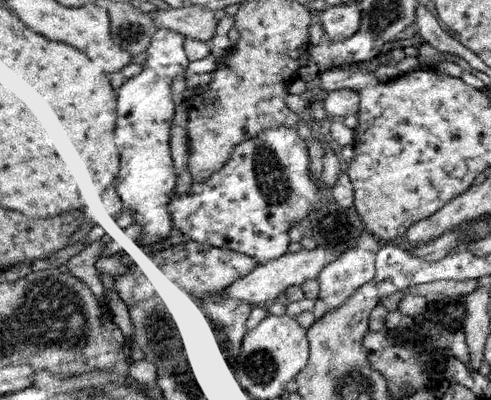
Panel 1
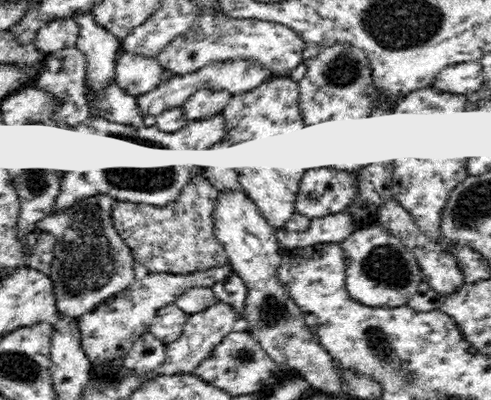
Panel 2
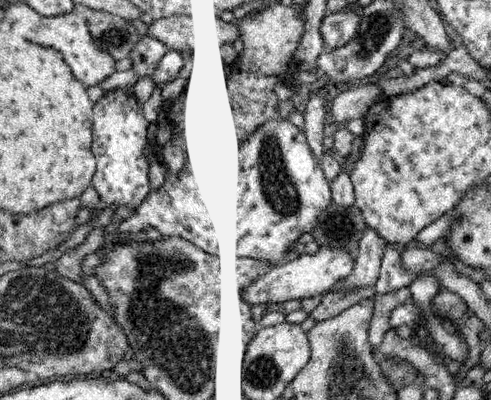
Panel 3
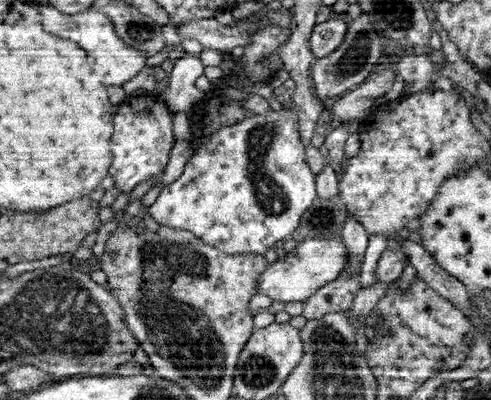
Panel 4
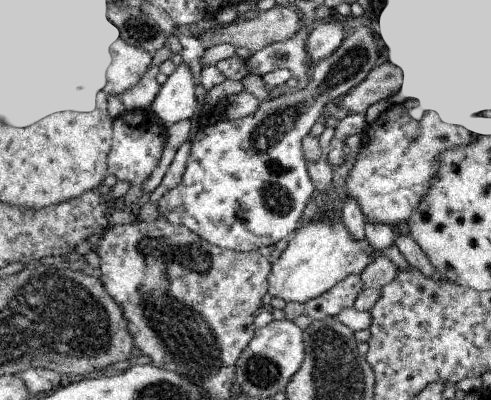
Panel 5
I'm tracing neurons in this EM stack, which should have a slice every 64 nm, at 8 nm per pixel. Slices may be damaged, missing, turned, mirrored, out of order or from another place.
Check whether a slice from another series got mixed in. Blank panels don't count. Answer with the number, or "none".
2

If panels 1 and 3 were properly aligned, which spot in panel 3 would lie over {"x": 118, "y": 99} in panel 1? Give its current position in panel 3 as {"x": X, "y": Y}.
{"x": 93, "y": 107}

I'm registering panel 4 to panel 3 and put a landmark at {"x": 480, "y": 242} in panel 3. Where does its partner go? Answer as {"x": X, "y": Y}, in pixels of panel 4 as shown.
{"x": 463, "y": 240}

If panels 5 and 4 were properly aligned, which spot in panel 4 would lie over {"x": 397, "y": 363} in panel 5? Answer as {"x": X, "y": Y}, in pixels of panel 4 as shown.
{"x": 395, "y": 364}

